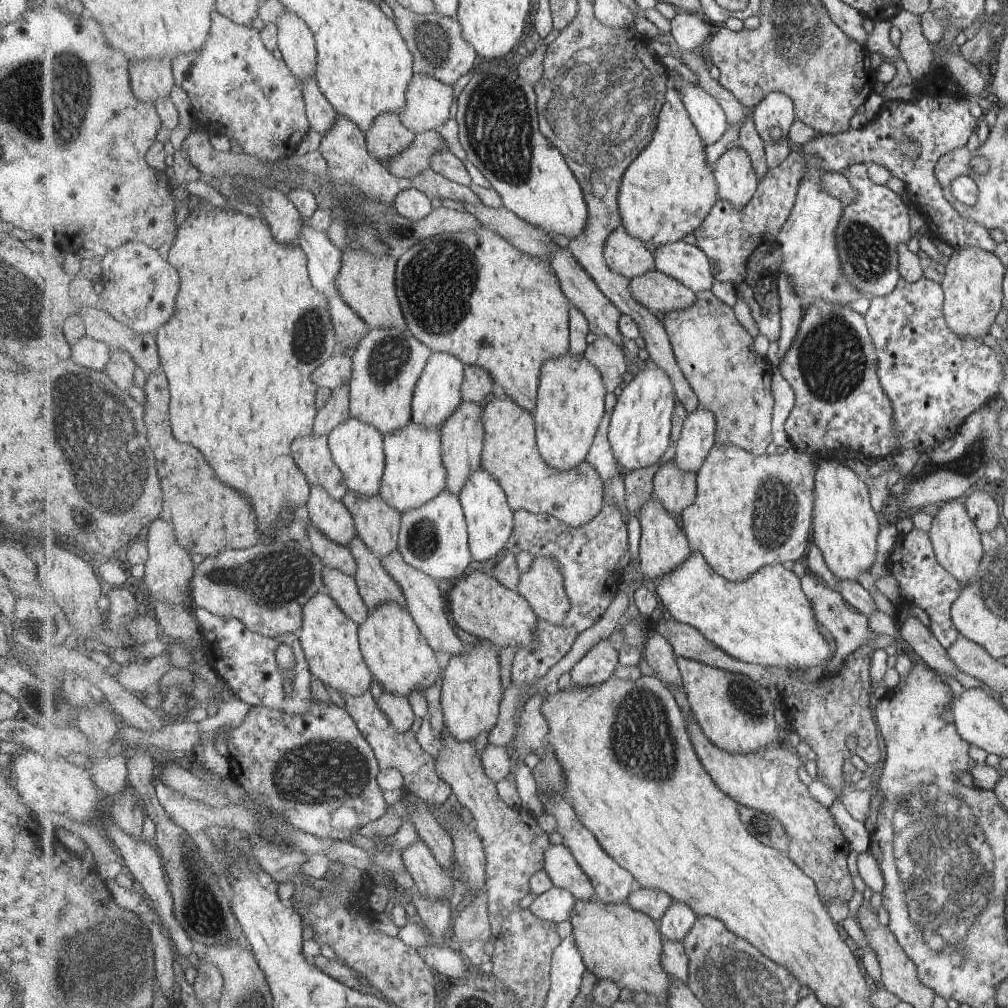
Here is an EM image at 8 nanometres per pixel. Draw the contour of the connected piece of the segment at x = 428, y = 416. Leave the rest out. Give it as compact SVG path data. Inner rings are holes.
M448 352L433 353L414 390L413 422L441 430L446 420L463 402L462 390L465 380L466 364L462 359Z

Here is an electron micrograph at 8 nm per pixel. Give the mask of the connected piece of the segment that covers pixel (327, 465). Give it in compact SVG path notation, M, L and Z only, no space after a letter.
M327 435L299 437L293 442L292 455L311 486L323 486L336 501L346 496L346 478L335 462Z

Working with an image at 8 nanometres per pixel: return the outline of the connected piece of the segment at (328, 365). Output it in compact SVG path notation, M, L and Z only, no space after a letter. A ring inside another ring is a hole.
M337 355L324 362L311 375L311 380L321 388L331 390L350 384L353 361L347 355Z

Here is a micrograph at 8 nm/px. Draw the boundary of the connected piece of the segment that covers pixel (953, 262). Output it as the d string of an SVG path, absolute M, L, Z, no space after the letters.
M982 248L952 250L940 282L945 294L943 314L946 314L946 325L950 327L951 332L972 339L977 339L977 336L987 332L989 324L995 320L999 312L1003 272L1003 264L992 252Z

